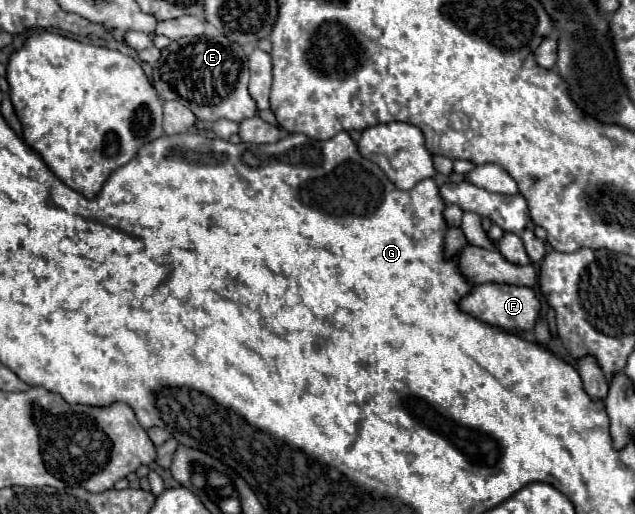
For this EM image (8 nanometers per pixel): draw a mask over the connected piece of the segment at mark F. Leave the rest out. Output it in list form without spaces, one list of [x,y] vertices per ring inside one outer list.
[[[488,282],[488,284],[476,284],[472,288],[472,292],[466,298],[462,298],[460,308],[464,312],[468,312],[468,314],[474,314],[476,318],[480,318],[480,320],[484,320],[488,324],[500,326],[500,328],[510,330],[510,332],[514,332],[514,330],[532,332],[536,322],[538,322],[538,318],[540,318],[542,302],[540,302],[538,294],[532,288]]]

